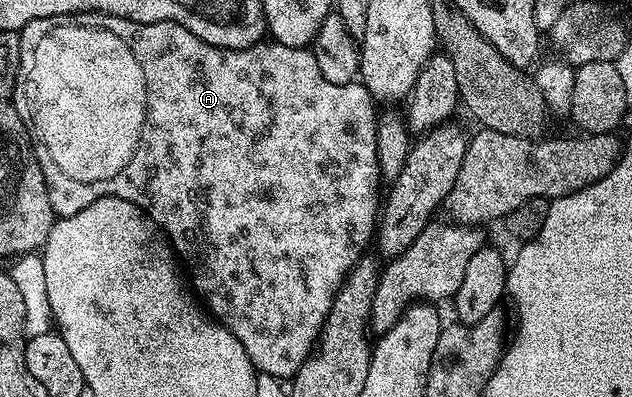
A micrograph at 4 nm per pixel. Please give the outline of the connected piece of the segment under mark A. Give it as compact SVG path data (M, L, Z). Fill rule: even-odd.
M117 17L109 21L100 21L100 28L110 30L121 37L143 69L143 78L146 81L145 123L142 125L141 139L130 163L109 180L94 183L75 181L74 178L67 177L51 159L51 154L44 147L43 139L32 137L35 161L39 161L39 169L43 169L43 181L47 185L47 197L54 216L63 219L71 217L79 213L79 209L87 209L87 205L91 205L96 199L102 199L105 195L131 199L142 209L152 209L153 220L165 232L180 262L184 266L185 263L189 266L188 278L191 280L192 290L203 300L212 318L227 328L239 341L239 345L243 345L243 349L247 349L247 357L260 374L270 375L282 381L292 380L298 369L308 361L309 356L314 354L325 318L337 296L337 290L345 283L349 270L366 254L365 246L368 243L370 246L379 222L377 190L380 189L381 183L383 184L383 176L381 162L377 156L379 111L373 108L375 106L373 94L360 81L352 83L327 81L327 77L323 77L319 70L319 61L315 61L312 50L304 47L288 47L276 41L262 41L256 43L254 47L232 51L195 37L195 33L183 29L183 25L175 21L136 23L130 19Z

